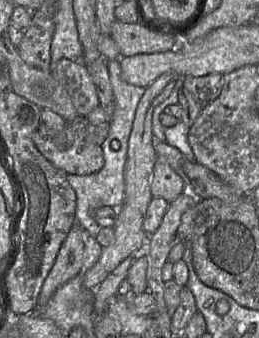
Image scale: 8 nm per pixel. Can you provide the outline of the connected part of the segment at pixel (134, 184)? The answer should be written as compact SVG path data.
M173 71L162 74L145 89L145 93L139 101L128 141L127 156L124 166L124 201L118 208L118 216L114 225L114 242L110 246L102 248L102 254L98 262L92 268L82 273L83 284L89 290L95 290L119 263L127 257L141 253L141 246L146 240L146 235L148 235L143 229L143 220L148 205L152 200L150 185L154 164L157 158L153 147L153 111L170 96L176 83L181 78L183 78L181 75Z

